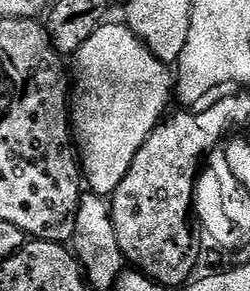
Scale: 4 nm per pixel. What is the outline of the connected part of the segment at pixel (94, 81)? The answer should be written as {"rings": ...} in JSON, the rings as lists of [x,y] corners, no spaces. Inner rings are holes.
{"rings":[[[103,22],[72,55],[72,94],[68,99],[72,142],[80,160],[85,186],[103,197],[113,196],[120,181],[124,181],[128,169],[134,168],[134,160],[141,156],[141,146],[163,122],[166,102],[172,99],[176,87],[171,68],[159,61],[146,48],[144,41],[130,32],[129,27],[118,23]]]}

